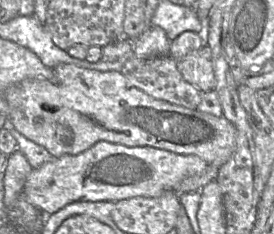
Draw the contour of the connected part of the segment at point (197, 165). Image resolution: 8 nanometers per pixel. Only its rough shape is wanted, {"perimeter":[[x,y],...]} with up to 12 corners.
{"perimeter":[[98,141],[33,169],[48,216],[77,201],[159,196],[209,164]]}

